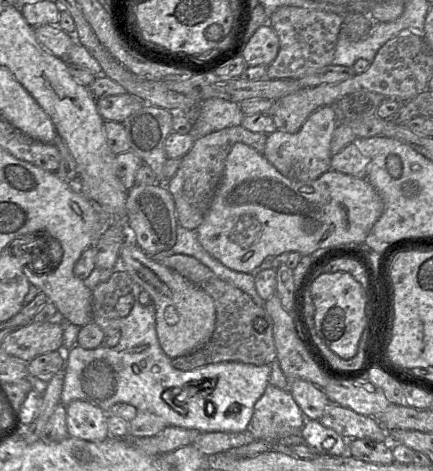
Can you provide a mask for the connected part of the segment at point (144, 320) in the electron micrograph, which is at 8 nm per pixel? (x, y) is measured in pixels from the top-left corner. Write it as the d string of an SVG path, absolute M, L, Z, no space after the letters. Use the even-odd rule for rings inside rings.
M138 300L135 301L131 312L121 320L121 330L120 330L120 340L118 344L114 347L109 347L101 345L94 349L84 349L78 344L70 348L65 352L65 373L64 373L64 383L63 389L60 397L60 403L64 406L68 405L73 400L82 400L89 402L102 410L108 412L113 405L116 403L128 403L137 408L138 411L147 411L156 414L164 419L167 425L178 426L187 429L195 429L201 433L210 432L244 432L248 429L250 421L254 413L254 406L259 398L265 392L267 386L269 385L269 379L271 374L270 365L252 365L241 362L218 362L212 363L205 366L201 366L194 370L183 371L176 369L172 363L171 358L165 354L160 346L156 333L156 321L155 321L155 307L152 303L148 305L142 305Z

